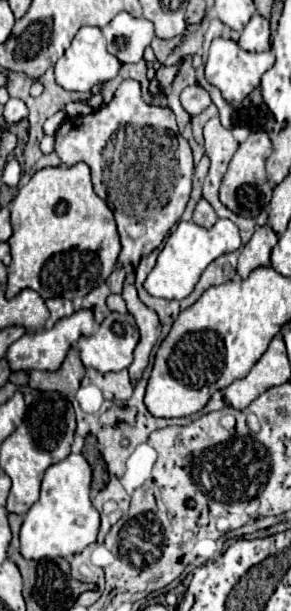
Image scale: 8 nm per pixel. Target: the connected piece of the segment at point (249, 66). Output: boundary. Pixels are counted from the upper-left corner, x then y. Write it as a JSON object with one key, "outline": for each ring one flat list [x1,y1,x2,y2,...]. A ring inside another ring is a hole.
{"outline":[[216,38,210,44,210,52,208,52,208,62,206,62,206,80,210,84,214,84,216,88,220,88,220,92,224,94,224,98,232,104,240,102,242,98,246,98,254,88,260,86,260,78,262,74,274,66,274,52,266,50,266,52,244,52,238,42,230,40,230,38]]}

